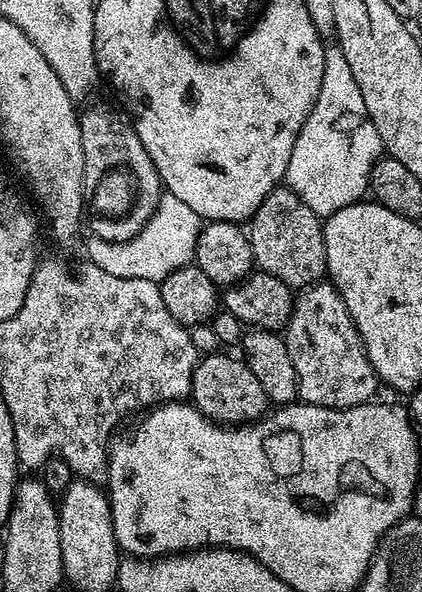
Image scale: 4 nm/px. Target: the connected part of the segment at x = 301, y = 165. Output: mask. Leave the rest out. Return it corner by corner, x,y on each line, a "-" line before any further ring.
335,44
329,45
324,51
322,88
318,88
318,100
314,100
314,108
306,124
302,124
294,140
290,164
284,173
287,189
293,190
306,204
310,204
312,211
321,220
329,218
334,212
361,201
369,193
368,177
381,154
378,128
374,128
366,112
366,103
362,100
362,92
358,92
354,72
350,72
350,64
346,56
342,56
340,47

